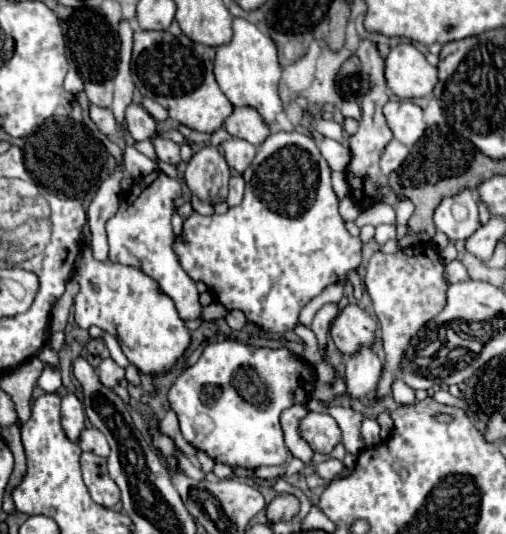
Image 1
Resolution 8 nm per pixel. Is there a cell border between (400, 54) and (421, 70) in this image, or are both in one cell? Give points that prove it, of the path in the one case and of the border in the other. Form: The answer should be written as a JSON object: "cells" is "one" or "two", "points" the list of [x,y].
{"cells":"one","points":[[408,68]]}

